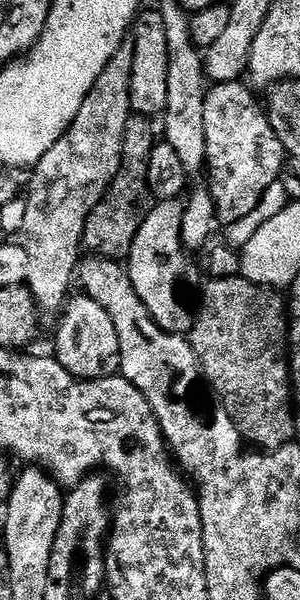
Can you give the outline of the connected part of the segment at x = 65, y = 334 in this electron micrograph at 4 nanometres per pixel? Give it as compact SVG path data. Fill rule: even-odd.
M76 296L65 305L58 333L52 336L54 356L75 380L102 380L105 376L113 376L121 369L122 363L120 338L116 338L116 326L112 326L111 315L90 296Z

